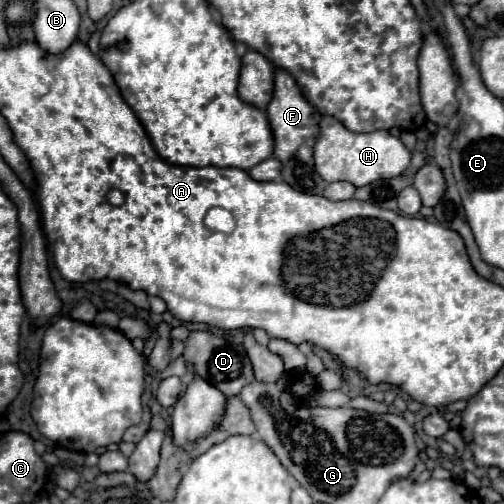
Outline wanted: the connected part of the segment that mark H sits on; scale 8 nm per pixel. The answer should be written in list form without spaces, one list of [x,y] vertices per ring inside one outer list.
[[[335,117],[321,119],[321,135],[315,143],[315,169],[327,181],[349,181],[355,187],[369,185],[379,179],[391,179],[401,175],[411,163],[409,149],[391,135],[389,131],[373,133],[353,133]]]

